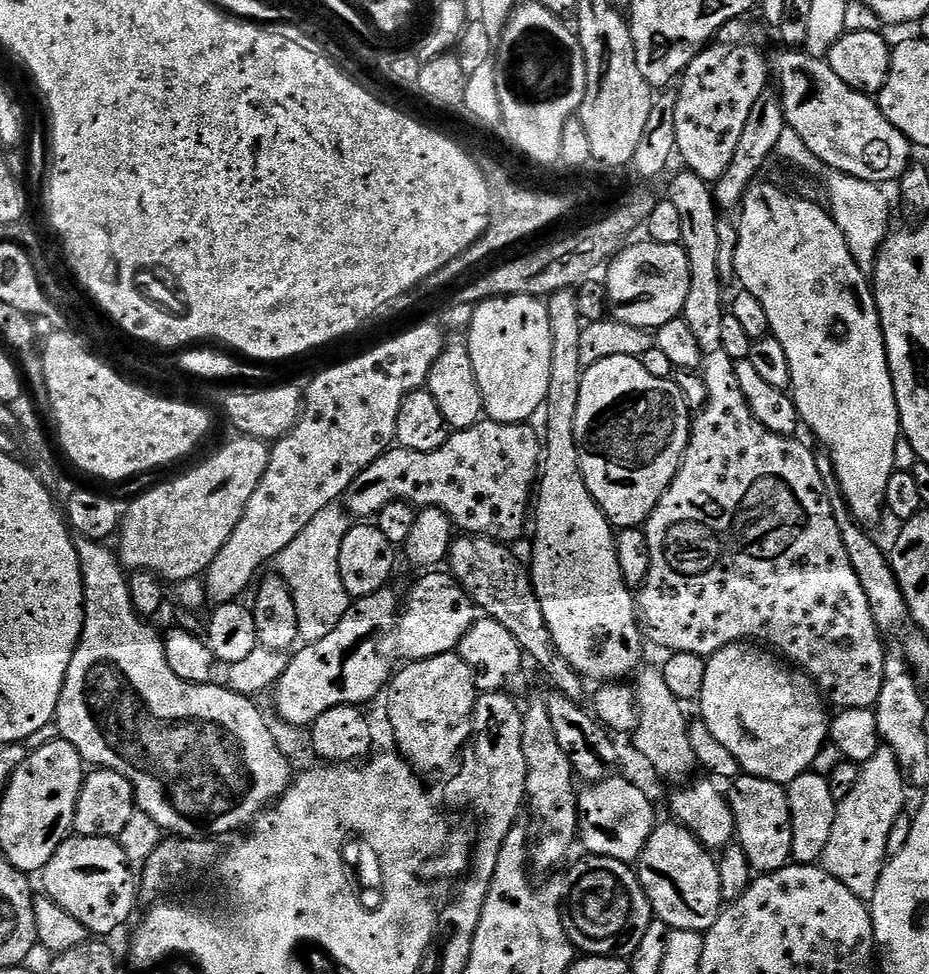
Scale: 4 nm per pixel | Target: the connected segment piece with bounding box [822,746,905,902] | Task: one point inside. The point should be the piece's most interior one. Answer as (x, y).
(857, 852)

